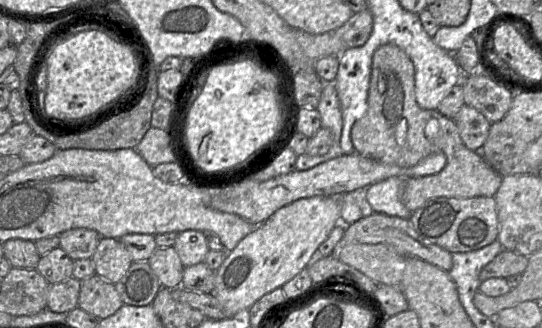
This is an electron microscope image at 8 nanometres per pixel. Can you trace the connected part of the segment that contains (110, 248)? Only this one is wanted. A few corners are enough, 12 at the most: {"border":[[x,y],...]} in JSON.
{"border":[[101,238],[95,274],[116,284],[133,263],[125,246]]}

